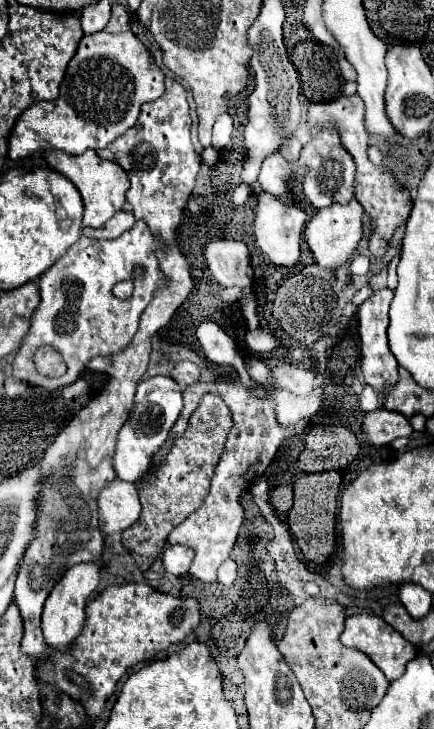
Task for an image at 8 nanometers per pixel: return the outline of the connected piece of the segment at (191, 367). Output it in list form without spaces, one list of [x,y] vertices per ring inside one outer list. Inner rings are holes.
[[[180,361],[174,369],[172,369],[172,375],[180,387],[188,387],[190,383],[196,383],[200,381],[200,367],[192,361]]]

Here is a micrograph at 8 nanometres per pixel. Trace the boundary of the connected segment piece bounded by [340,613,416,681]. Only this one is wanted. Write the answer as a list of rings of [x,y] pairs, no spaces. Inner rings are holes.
[[[364,613],[364,615],[352,615],[352,617],[348,617],[344,633],[340,635],[340,641],[346,647],[352,647],[352,649],[358,649],[358,651],[366,653],[372,659],[372,663],[376,663],[382,669],[382,673],[386,675],[388,681],[398,679],[404,673],[406,663],[416,657],[416,647],[410,645],[392,625],[388,625],[378,615]]]

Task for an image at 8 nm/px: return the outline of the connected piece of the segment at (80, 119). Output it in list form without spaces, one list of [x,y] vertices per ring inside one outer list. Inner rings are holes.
[[[116,3],[112,5],[112,17],[100,33],[90,33],[84,35],[82,41],[78,43],[78,51],[68,63],[68,77],[60,85],[60,97],[56,101],[42,101],[30,105],[22,117],[16,121],[12,135],[10,135],[10,145],[8,145],[8,157],[10,159],[24,159],[36,151],[42,149],[58,149],[64,153],[80,155],[86,149],[104,149],[108,143],[112,143],[116,137],[126,133],[138,119],[140,107],[148,101],[158,99],[164,93],[164,73],[162,69],[154,63],[152,53],[146,49],[146,45],[132,33],[130,29],[130,17],[128,11]],[[110,81],[116,81],[112,85],[122,85],[118,81],[128,81],[120,89],[110,87]]]

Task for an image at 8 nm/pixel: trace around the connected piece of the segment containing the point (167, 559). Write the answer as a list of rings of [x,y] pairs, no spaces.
[[[170,545],[162,551],[162,565],[174,577],[186,575],[188,567],[190,567],[190,561],[192,561],[192,549],[190,547]]]

